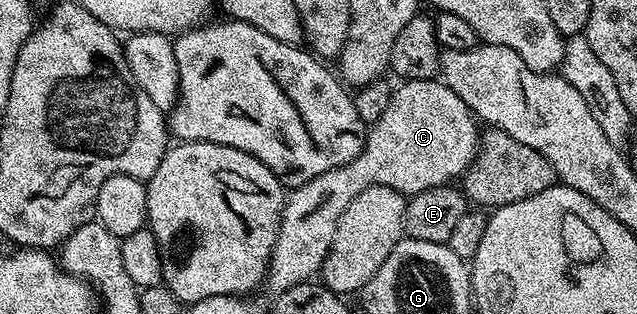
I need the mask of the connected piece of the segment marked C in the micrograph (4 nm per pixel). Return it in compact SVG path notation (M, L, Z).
M444 80L405 81L392 90L386 110L371 125L365 145L351 163L323 171L315 179L296 186L281 210L277 238L267 266L267 281L273 295L304 285L316 278L335 239L337 220L347 203L372 185L391 187L412 195L460 178L479 152L479 121L445 85Z

